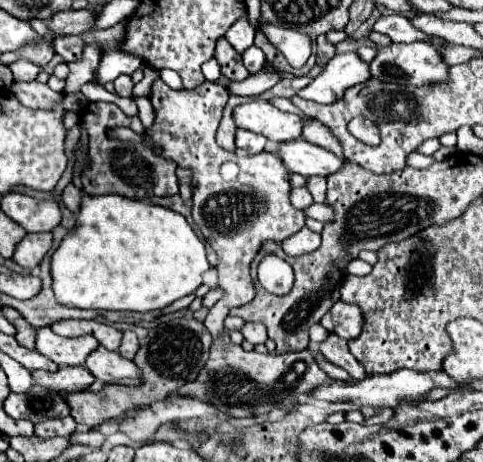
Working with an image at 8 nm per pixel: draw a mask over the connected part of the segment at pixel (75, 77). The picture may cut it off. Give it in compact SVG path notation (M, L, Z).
M86 44L80 62L68 62L70 74L66 78L66 92L78 92L82 84L94 82L100 58L102 58L102 48L98 44Z

